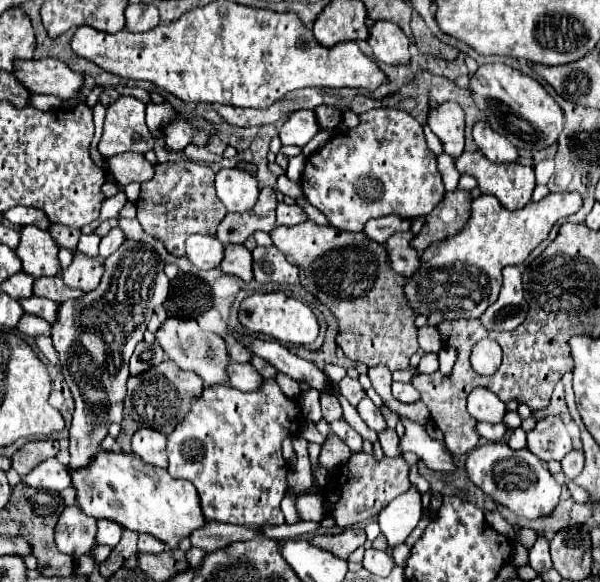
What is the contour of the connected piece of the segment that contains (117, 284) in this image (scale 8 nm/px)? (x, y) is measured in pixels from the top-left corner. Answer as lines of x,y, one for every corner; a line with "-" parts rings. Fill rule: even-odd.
125,240
123,246
105,260
105,274
95,290
87,292
81,300
69,300
59,304
59,322
53,324
51,340
59,352
65,382
69,384
75,398
75,412
69,428
71,470
79,470
85,464
91,464
91,460
97,456
101,448
103,438
107,436
109,426
113,422
121,422
123,418
125,382
129,378
129,358
135,346
143,340
143,332
147,330
147,324
155,308
161,306
169,294
169,278
165,276
163,266
165,262
161,260
159,254
155,254
149,248
143,248
143,244
139,242

